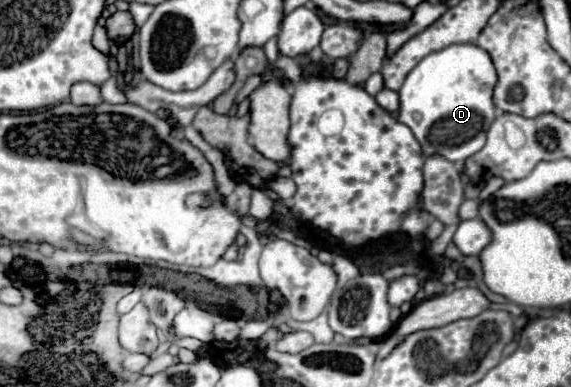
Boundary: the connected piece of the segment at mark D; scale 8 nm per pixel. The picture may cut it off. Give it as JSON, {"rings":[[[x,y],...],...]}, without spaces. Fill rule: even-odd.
{"rings":[[[475,43],[449,45],[427,55],[399,89],[399,121],[405,123],[423,147],[423,155],[443,155],[449,161],[465,161],[485,145],[485,135],[495,121],[493,87],[497,69],[491,55]]]}

